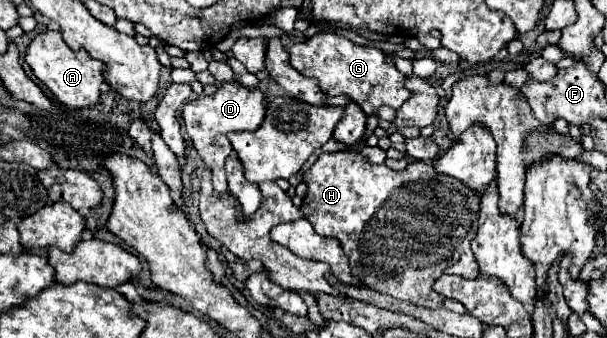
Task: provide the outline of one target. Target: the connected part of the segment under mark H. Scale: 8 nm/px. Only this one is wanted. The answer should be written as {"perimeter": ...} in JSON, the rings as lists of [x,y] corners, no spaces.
{"perimeter":[[[354,149],[322,153],[306,171],[304,181],[308,185],[308,193],[300,207],[304,217],[314,225],[318,235],[336,237],[342,243],[342,249],[350,257],[354,277],[358,277],[366,287],[414,305],[466,313],[466,307],[462,307],[462,303],[434,293],[432,287],[444,273],[462,275],[466,279],[480,275],[474,253],[470,251],[470,243],[474,239],[474,233],[478,231],[480,195],[474,195],[470,187],[454,177],[438,175],[432,163],[428,165],[428,171],[424,161],[412,161],[406,169],[392,171],[386,165],[366,161]]]}

